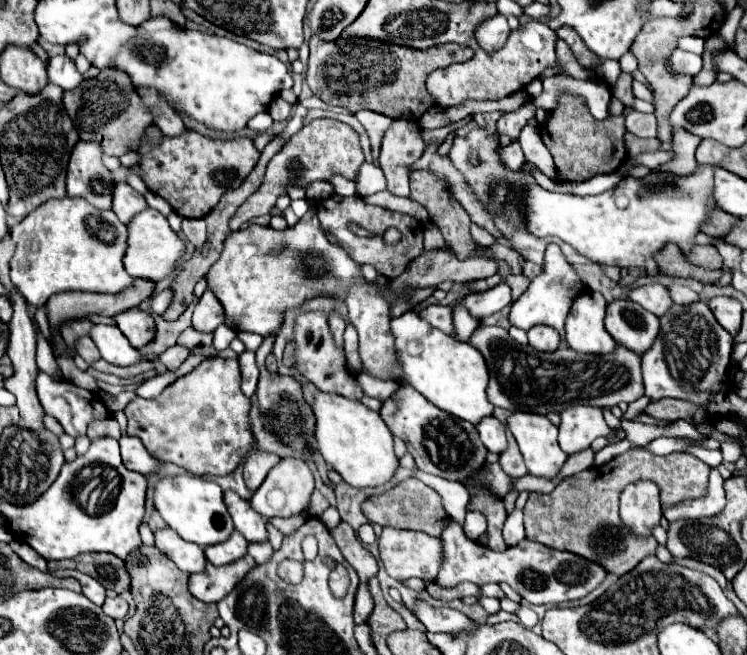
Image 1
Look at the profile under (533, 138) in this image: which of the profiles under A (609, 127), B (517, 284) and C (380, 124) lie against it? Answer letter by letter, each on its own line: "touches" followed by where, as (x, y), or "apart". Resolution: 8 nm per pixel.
A: touches (547, 150)
B: apart
C: apart

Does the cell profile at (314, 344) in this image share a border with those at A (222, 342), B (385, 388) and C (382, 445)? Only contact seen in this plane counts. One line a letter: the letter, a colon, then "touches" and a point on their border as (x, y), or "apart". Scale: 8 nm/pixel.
A: apart
B: touches (360, 384)
C: touches (340, 394)

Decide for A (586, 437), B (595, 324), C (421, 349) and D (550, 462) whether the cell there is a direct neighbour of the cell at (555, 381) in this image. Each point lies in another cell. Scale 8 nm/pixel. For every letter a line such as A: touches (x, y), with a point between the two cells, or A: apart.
A: touches (581, 404)
B: touches (592, 353)
C: touches (487, 371)
D: touches (529, 411)

